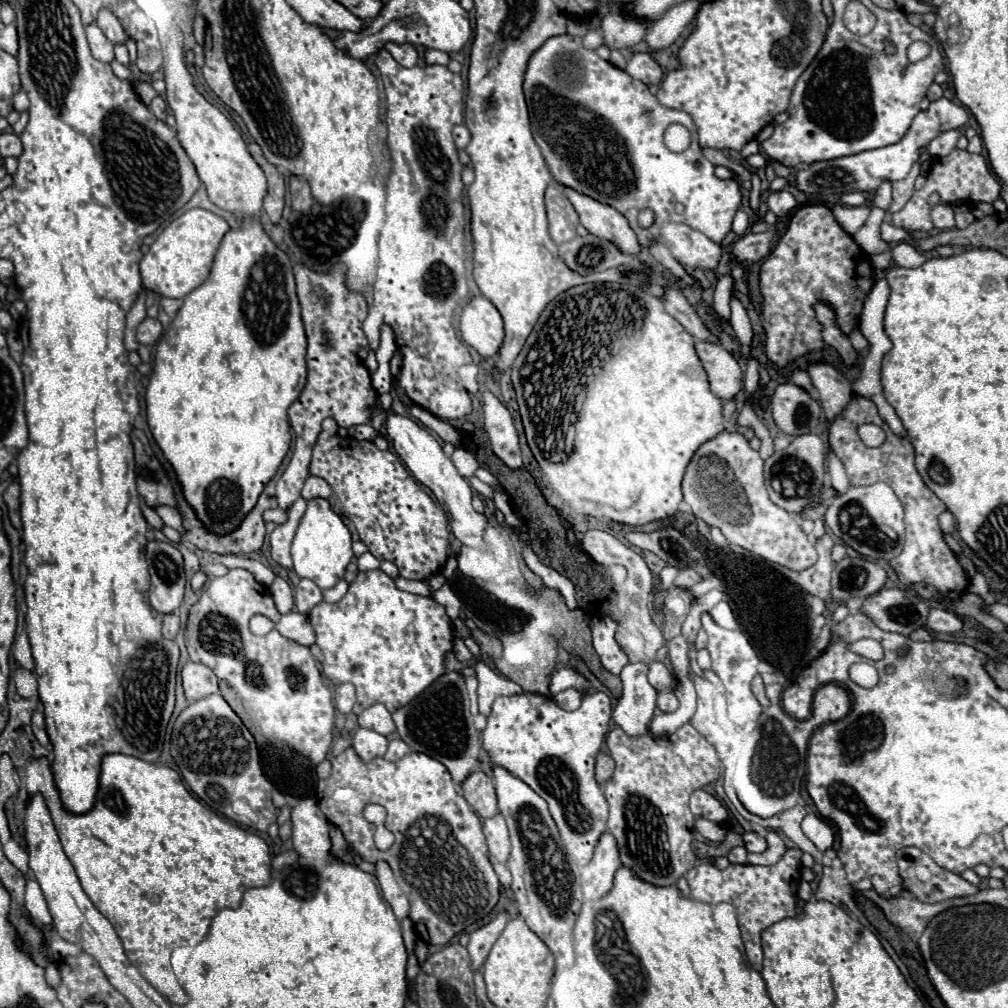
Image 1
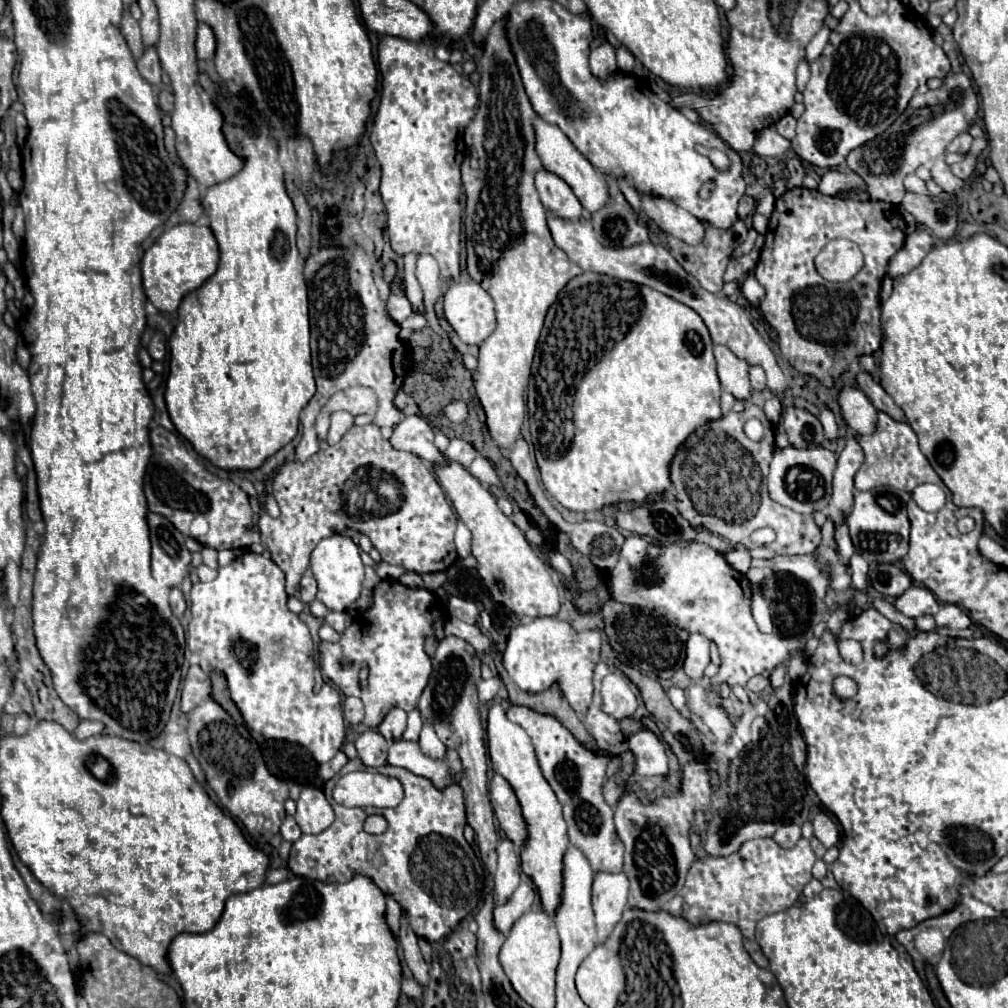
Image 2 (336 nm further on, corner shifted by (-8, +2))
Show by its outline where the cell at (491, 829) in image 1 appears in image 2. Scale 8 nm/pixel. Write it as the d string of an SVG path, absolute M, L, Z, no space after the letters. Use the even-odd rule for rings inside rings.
M502 839L498 845L498 867L494 873L496 905L508 903L518 883L520 883L520 849L512 841Z

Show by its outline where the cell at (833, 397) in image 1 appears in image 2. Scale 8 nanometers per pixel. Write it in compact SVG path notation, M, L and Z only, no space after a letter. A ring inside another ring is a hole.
M846 387L840 393L840 409L842 409L842 417L848 425L850 431L854 431L854 435L870 435L876 429L876 421L878 421L878 411L874 409L874 405L870 403L870 399L854 389L854 387Z

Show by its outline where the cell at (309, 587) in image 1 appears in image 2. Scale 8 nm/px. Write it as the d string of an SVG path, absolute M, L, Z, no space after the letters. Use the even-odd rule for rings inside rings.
M306 571L302 581L300 581L300 601L310 603L316 597L316 591L318 591L316 589L316 579L314 579L314 575L310 571Z

